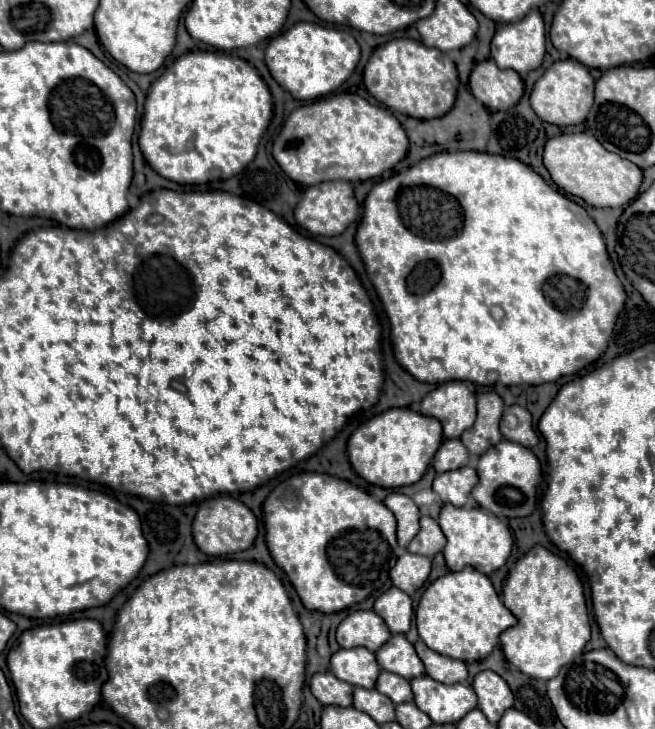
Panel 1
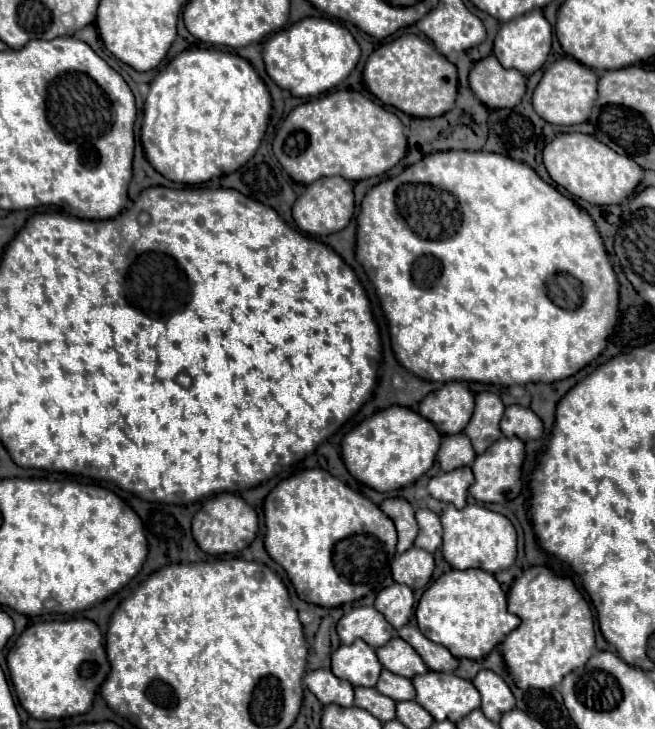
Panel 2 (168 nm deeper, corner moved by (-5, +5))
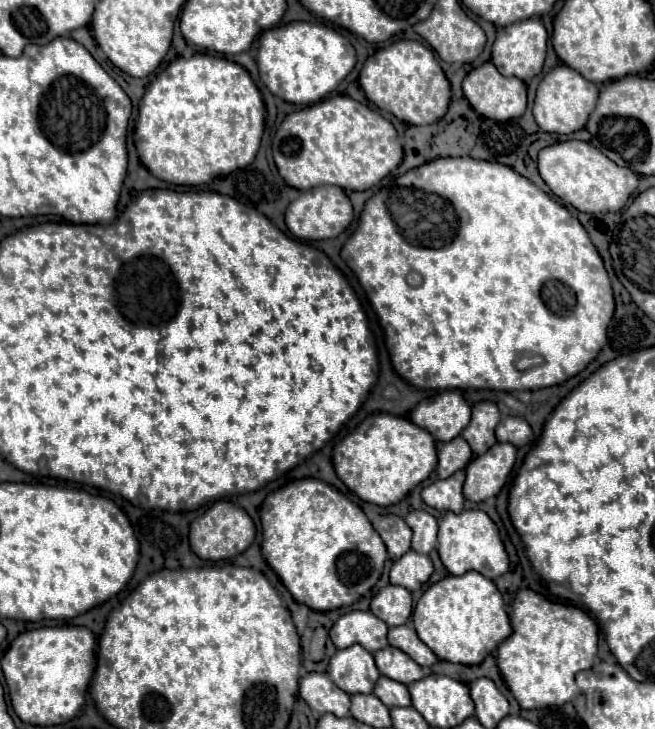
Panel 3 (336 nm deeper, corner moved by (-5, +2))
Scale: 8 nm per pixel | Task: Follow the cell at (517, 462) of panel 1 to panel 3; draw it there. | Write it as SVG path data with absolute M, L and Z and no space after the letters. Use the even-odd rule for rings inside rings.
M494 444L486 454L476 456L466 468L464 496L472 502L494 498L504 486L516 460L516 448L510 444Z

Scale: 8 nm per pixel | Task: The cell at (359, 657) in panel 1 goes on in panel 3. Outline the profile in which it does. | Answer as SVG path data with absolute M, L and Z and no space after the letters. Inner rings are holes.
M354 644L346 650L338 650L328 664L330 680L346 694L370 694L380 672L370 652Z

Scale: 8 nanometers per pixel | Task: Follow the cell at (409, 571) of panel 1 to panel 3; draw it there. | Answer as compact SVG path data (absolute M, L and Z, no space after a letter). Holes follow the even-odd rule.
M408 550L398 562L394 562L390 570L390 584L402 586L410 592L420 590L422 584L428 582L432 574L432 562L426 554L418 554L414 550Z

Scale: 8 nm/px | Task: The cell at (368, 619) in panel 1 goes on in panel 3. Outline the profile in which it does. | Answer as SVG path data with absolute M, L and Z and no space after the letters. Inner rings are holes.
M360 610L340 616L338 622L330 628L330 640L336 648L350 648L352 644L360 644L370 652L388 646L386 634L388 626L380 618Z

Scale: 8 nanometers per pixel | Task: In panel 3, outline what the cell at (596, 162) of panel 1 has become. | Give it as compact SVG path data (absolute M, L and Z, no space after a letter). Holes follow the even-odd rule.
M566 140L542 148L538 152L538 172L546 186L562 202L586 214L618 212L638 188L638 176L630 168L610 162L610 158L606 158L600 150L594 150L590 142L580 140Z

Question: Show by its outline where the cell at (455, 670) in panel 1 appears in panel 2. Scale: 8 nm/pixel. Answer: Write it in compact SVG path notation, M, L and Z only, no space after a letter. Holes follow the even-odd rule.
M406 625L398 631L398 635L402 639L406 639L416 651L418 655L424 659L424 663L428 665L430 671L442 671L442 673L452 673L458 669L458 659L442 645L436 645L432 641L428 641L416 627Z

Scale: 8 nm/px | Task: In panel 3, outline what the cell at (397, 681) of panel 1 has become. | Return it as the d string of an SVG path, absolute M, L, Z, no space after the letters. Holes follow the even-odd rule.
M380 676L380 680L376 682L374 686L374 692L372 692L376 698L382 700L384 706L388 708L394 708L394 706L410 706L410 694L408 694L408 688L400 682L394 682L386 676Z

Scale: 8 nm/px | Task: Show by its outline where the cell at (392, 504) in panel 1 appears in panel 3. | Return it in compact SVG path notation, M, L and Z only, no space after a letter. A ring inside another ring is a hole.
M394 514L378 516L372 520L372 526L380 534L380 538L384 540L392 562L410 550L412 530L406 526L406 522L400 516L394 516Z

